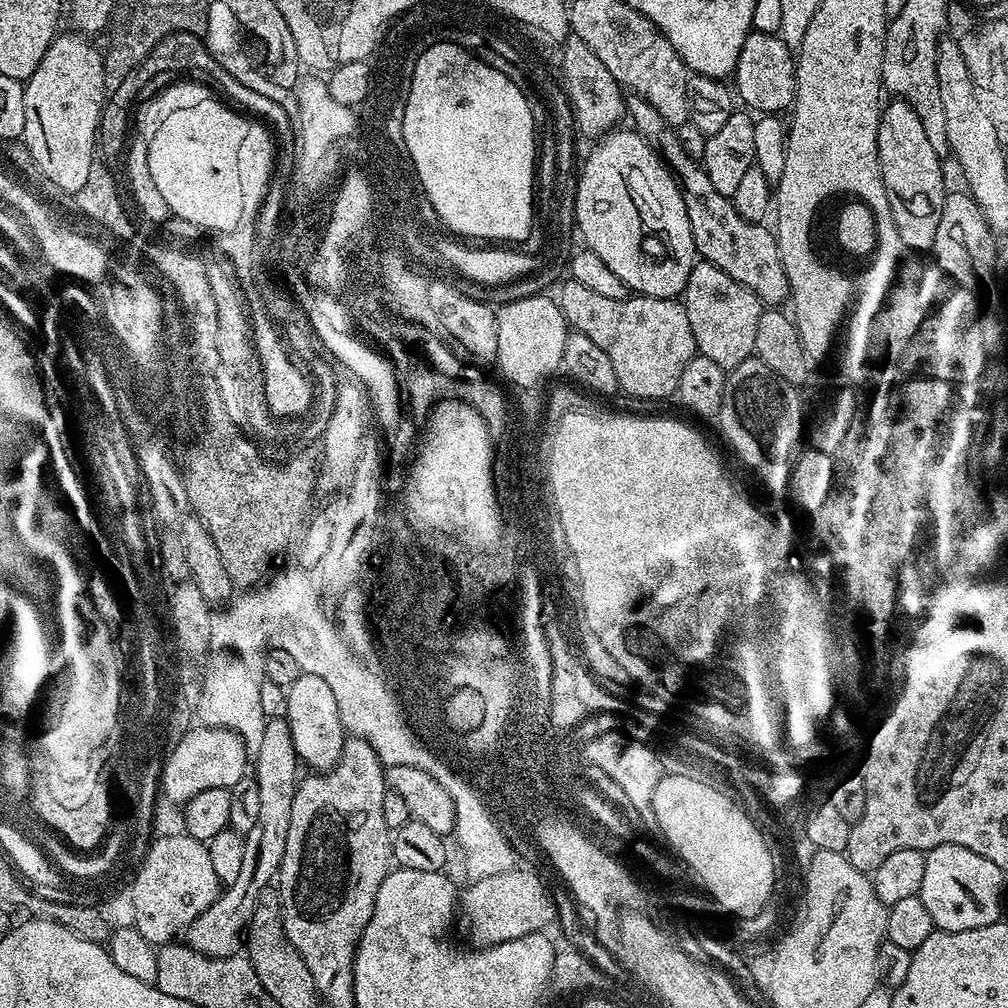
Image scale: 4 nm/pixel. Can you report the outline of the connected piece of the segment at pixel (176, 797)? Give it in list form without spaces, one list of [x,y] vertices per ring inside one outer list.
[[[192,726],[172,744],[167,753],[162,792],[177,806],[183,806],[190,798],[194,798],[194,794],[202,790],[232,788],[239,779],[246,776],[249,768],[250,757],[243,738],[237,732],[232,732],[228,728]]]

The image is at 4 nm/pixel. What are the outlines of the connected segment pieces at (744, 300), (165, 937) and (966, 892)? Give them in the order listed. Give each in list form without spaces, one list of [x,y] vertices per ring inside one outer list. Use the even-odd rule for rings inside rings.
[[[693,264],[682,293],[682,303],[686,318],[690,318],[690,330],[694,330],[694,342],[699,355],[730,370],[738,366],[738,362],[746,362],[755,353],[754,337],[758,331],[762,305],[754,293],[734,282],[730,274],[718,270],[718,266],[713,264]]]
[[[187,834],[179,835],[160,837],[157,835],[148,845],[147,851],[135,869],[136,881],[133,879],[130,884],[134,902],[135,930],[153,946],[163,946],[175,941],[208,906],[218,899],[222,891],[218,874],[214,874],[214,865],[210,863],[207,843],[195,840]]]
[[[938,846],[926,853],[926,871],[922,873],[920,897],[926,902],[926,910],[930,910],[933,925],[941,932],[957,932],[958,930],[974,930],[978,926],[990,926],[1001,919],[1000,899],[1004,896],[1005,873],[982,858],[982,854],[974,854],[974,850],[966,850],[966,846]]]

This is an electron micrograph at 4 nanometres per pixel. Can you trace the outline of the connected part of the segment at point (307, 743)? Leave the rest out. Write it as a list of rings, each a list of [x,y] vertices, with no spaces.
[[[302,674],[286,691],[286,719],[299,763],[309,764],[312,767],[309,769],[317,773],[328,771],[338,762],[346,739],[342,718],[338,714],[338,702],[330,691],[330,685],[318,674]]]

